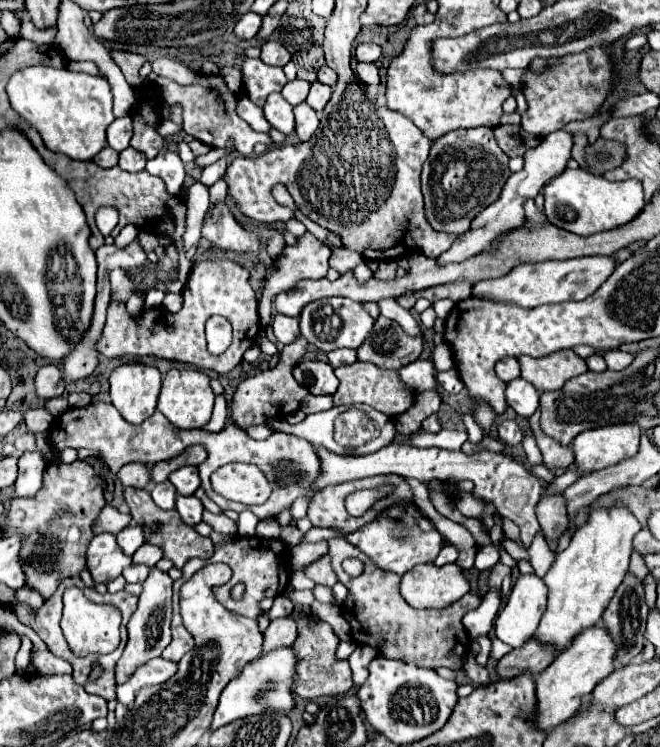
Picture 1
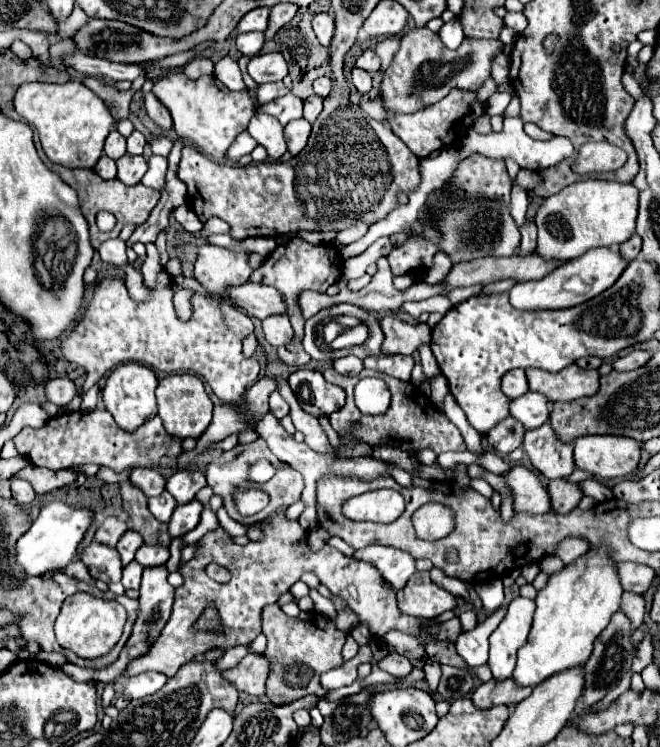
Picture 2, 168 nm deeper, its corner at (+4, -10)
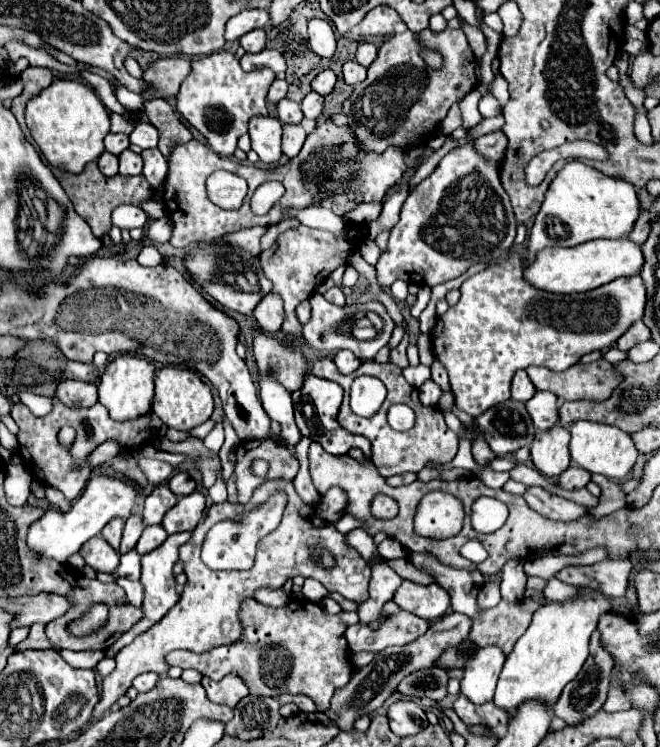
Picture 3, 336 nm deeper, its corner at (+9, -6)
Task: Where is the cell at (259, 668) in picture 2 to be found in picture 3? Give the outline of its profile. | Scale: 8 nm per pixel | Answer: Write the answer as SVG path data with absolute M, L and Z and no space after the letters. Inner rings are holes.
M233 673L225 675L221 681L213 681L209 677L203 677L201 683L207 691L207 697L213 703L229 703L229 707L235 707L245 695L249 695L245 681Z

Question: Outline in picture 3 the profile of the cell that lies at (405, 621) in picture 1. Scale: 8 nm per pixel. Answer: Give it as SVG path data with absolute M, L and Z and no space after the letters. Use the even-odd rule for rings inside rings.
M273 481L273 483L265 483L265 485L259 485L259 487L257 487L257 491L255 491L255 495L253 495L253 499L251 499L251 501L249 501L249 503L247 503L247 505L245 505L245 507L243 507L243 505L239 505L239 503L229 503L229 501L223 501L223 503L217 503L217 505L211 505L211 507L209 507L209 511L207 511L207 513L205 513L205 517L203 517L203 519L201 519L201 523L199 523L199 525L197 525L197 527L195 527L195 531L193 531L193 535L191 535L191 539L189 539L189 541L187 541L187 543L185 543L185 545L183 545L183 547L179 547L179 559L183 559L183 563L185 563L185 575L187 575L187 583L185 583L185 587L183 587L183 593L181 593L181 597L179 597L179 601L177 601L177 603L175 603L175 607L171 607L171 611L169 611L169 613L167 613L167 615L165 615L165 617L163 617L163 619L161 619L161 621L159 621L159 623L155 623L155 625L153 625L153 627L151 627L151 629L149 629L149 631L145 631L145 633L141 633L141 635L139 635L139 637L137 637L137 639L135 639L135 641L133 641L133 643L129 643L129 645L127 645L127 647L123 647L123 649L121 649L121 651L119 651L119 657L115 657L115 661L117 661L117 667L115 667L115 671L113 671L113 673L111 673L111 675L107 675L107 677L105 677L105 679L103 679L103 691L101 691L101 701L99 701L99 703L97 703L97 707L95 707L95 713L93 713L93 719L97 719L97 717L101 717L101 715L103 715L103 713L105 713L105 711L109 711L109 707L111 707L111 705L113 705L113 703L115 703L115 701L117 701L117 699L119 699L119 697L121 697L121 695L125 695L125 691L127 691L127 689L129 689L129 687L131 687L131 681L133 681L133 679L135 679L135 677L137 677L137 675L139 675L139 673L145 673L145 671L157 671L157 673L159 673L159 675L165 675L165 673L167 673L167 671L169 671L169 665L167 665L167 661L165 661L165 657L167 657L167 655L169 655L169 653L171 653L171 651L175 651L175 649L189 649L189 651L195 651L195 653L203 653L203 651L209 651L209 649L213 649L213 647L219 647L219 645L231 645L231 643L235 643L235 641L237 641L237 639L239 639L239 637L241 637L241 635L243 635L243 623L241 623L241 619L239 619L239 611L241 611L241 603L243 603L243 601L245 601L245 599L247 599L247 597L253 597L253 595L255 595L255 591L257 591L257 589L281 589L281 587L283 587L283 583L285 583L285 581L289 581L289 579L293 579L293 577L295 577L295 575L301 575L301 577L313 577L313 579L317 579L317 581L321 581L321 583L323 583L323 585L325 585L325 589L327 589L327 591L337 591L337 593L341 593L341 595L343 595L343 597L345 597L345 599L349 599L349 601L355 601L355 603L363 603L363 601L367 601L367 599L369 599L369 581L371 581L371 567L369 567L369 565L367 565L367 561L365 561L365 559L363 559L363 557L361 557L361 555L357 555L357 551L353 551L353 549L351 549L351 547L345 547L345 539L343 539L343 533L339 533L339 531L337 531L337 529L335 529L335 527L333 527L333 525L329 525L329 523L327 523L327 521L323 521L323 519L321 519L321 517L317 517L317 515L315 515L315 509L313 509L313 507L309 507L309 505L305 505L305 503L303 503L303 501L301 501L301 499L299 499L299 495L297 495L297 493L295 493L295 489L293 489L293 485L291 485L291 483L281 483L281 481ZM277 491L281 491L281 493L285 493L285 495L287 495L287 505L285 505L285 513L283 513L283 519L281 519L281 523L279 523L279 527L277 527L277 529L275 529L275 531L271 531L271 533L269 533L269 535L267 535L267 537L265 537L265 539L261 539L261 541L259 541L259 543L257 543L257 557L255 557L255 563L253 563L253 567L251 567L251 569L249 569L249 571L213 571L213 569L209 569L209 567L205 567L205 563L201 563L201 557L199 557L199 551L201 551L201 543L203 543L203 539L205 539L205 533L207 533L207 531L209 531L209 527L213 527L213 525L215 525L215 523L219 523L219 521L225 521L225 519L237 519L237 517L241 517L241 515L245 515L245 507L247 507L247 511L251 511L251 509L253 509L253 507L257 507L257 505L261 505L261 503L263 503L263 501L265 501L265 499L267 499L267 497L273 497L273 495L275 495L275 493L277 493Z

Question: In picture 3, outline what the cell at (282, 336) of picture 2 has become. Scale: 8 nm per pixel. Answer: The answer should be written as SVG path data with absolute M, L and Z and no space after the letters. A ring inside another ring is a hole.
M265 295L265 299L261 299L261 303L255 307L253 311L255 319L259 321L259 325L263 327L265 333L279 333L281 325L283 325L283 303L279 295Z

